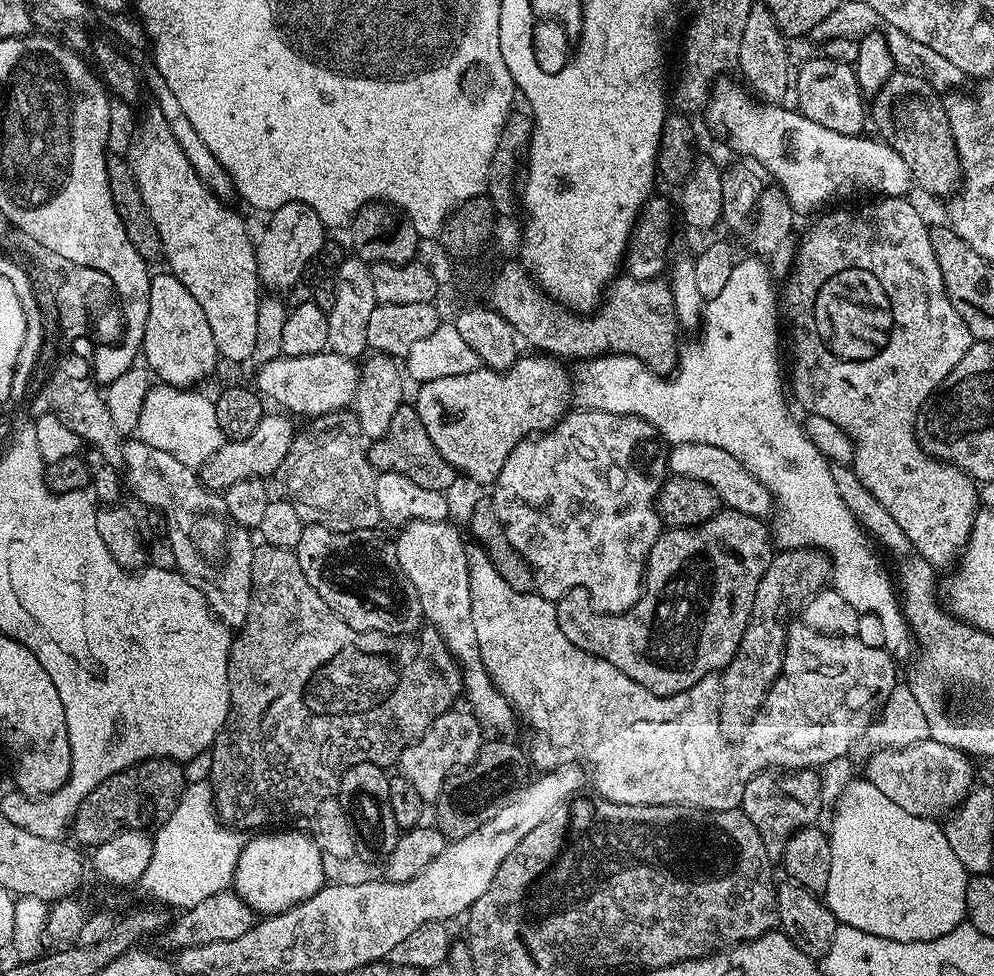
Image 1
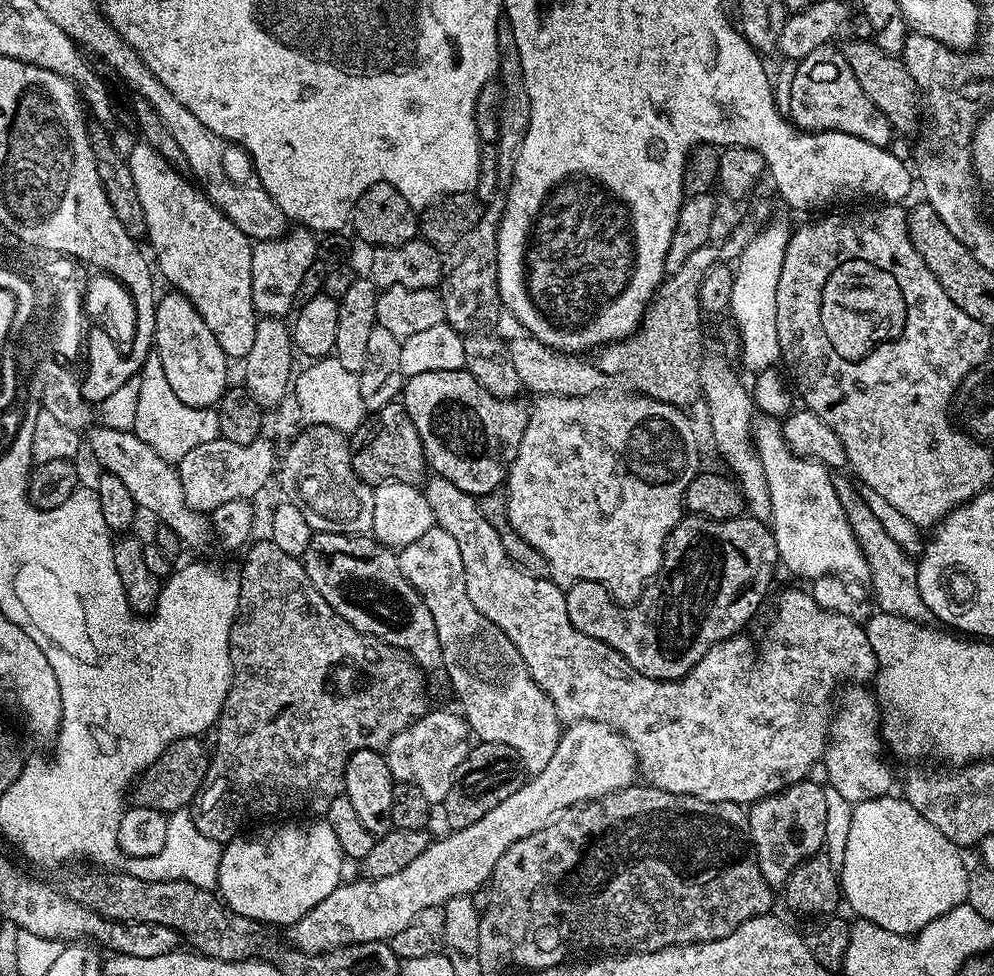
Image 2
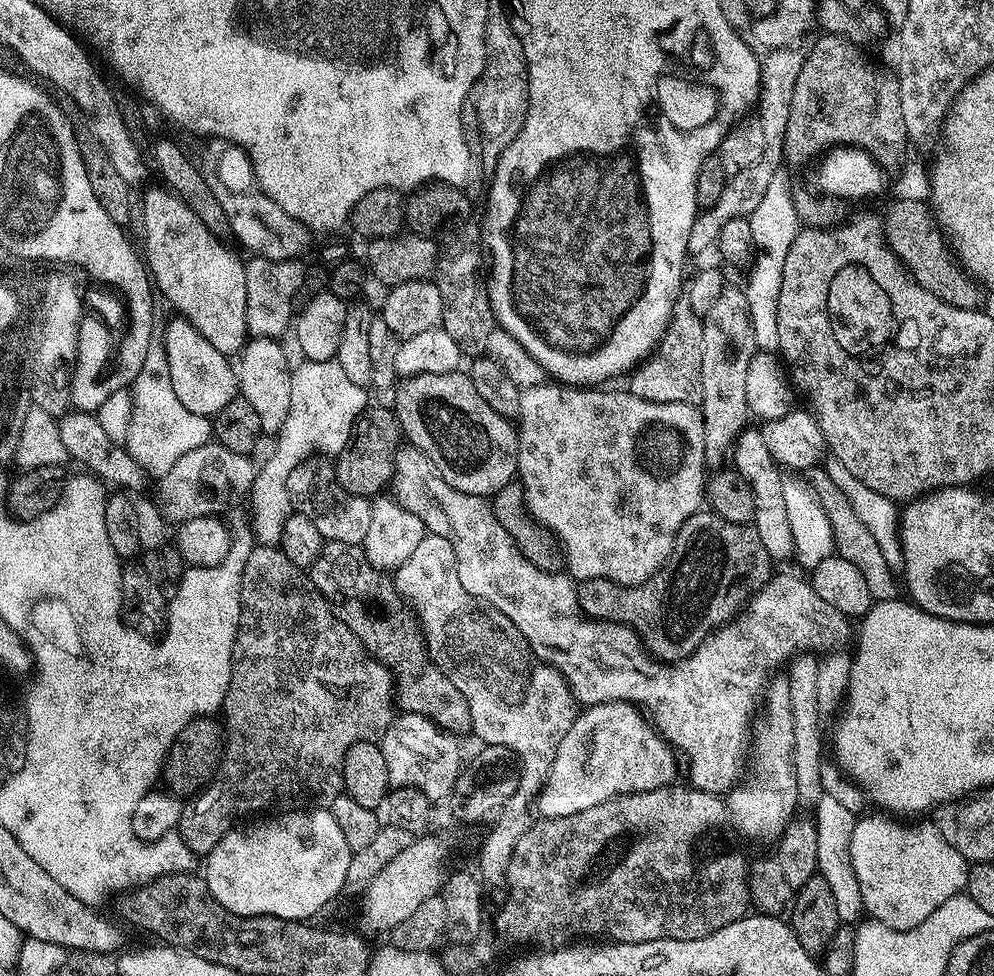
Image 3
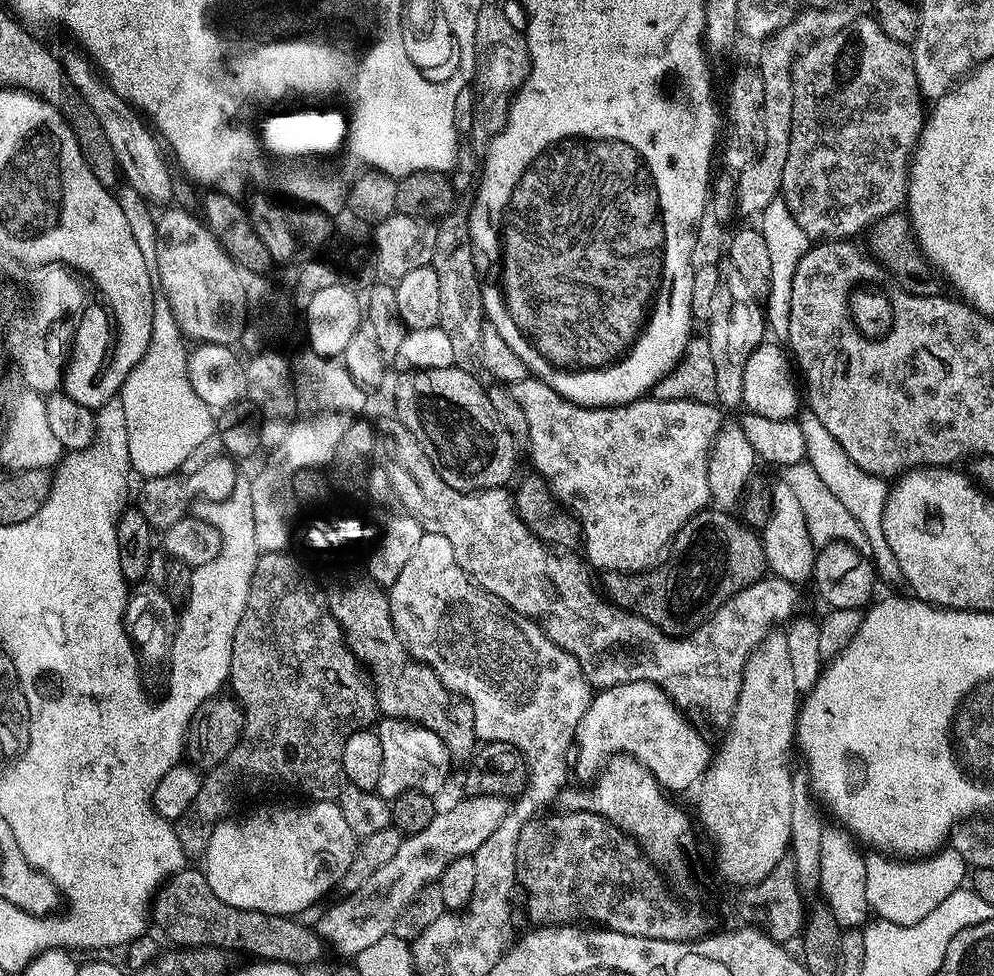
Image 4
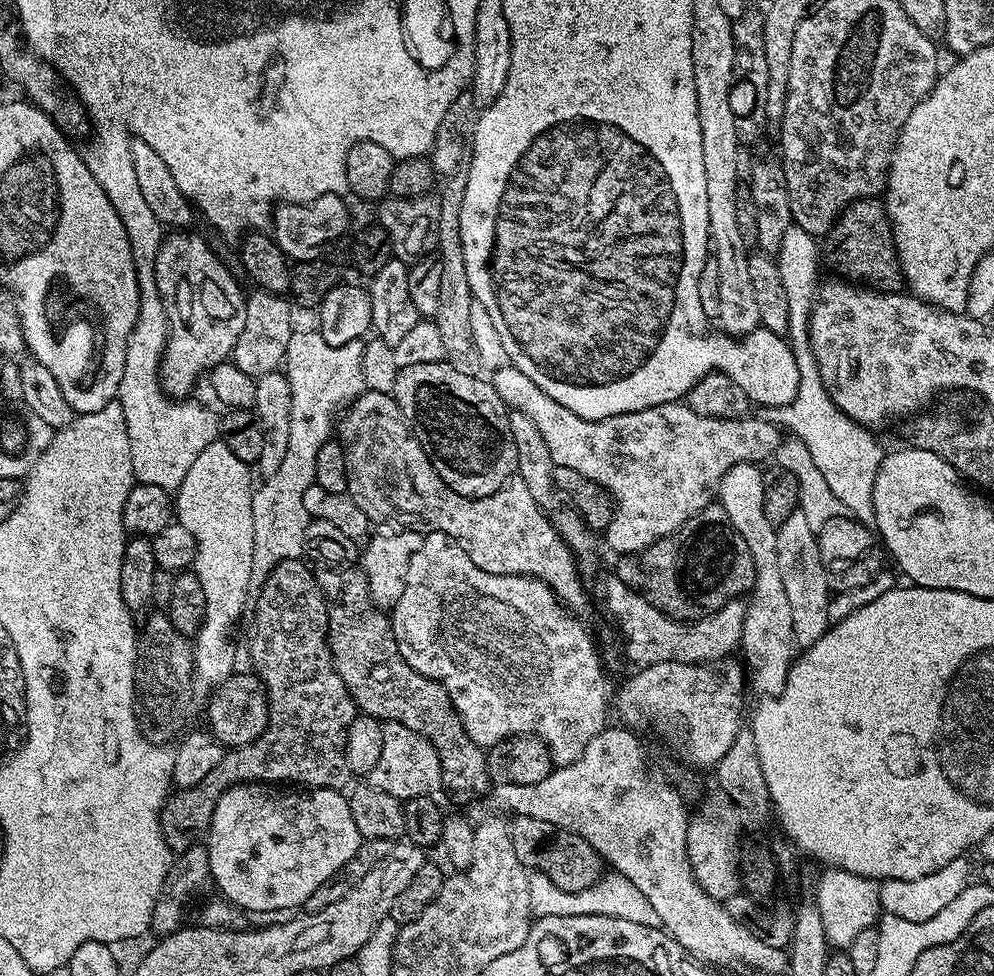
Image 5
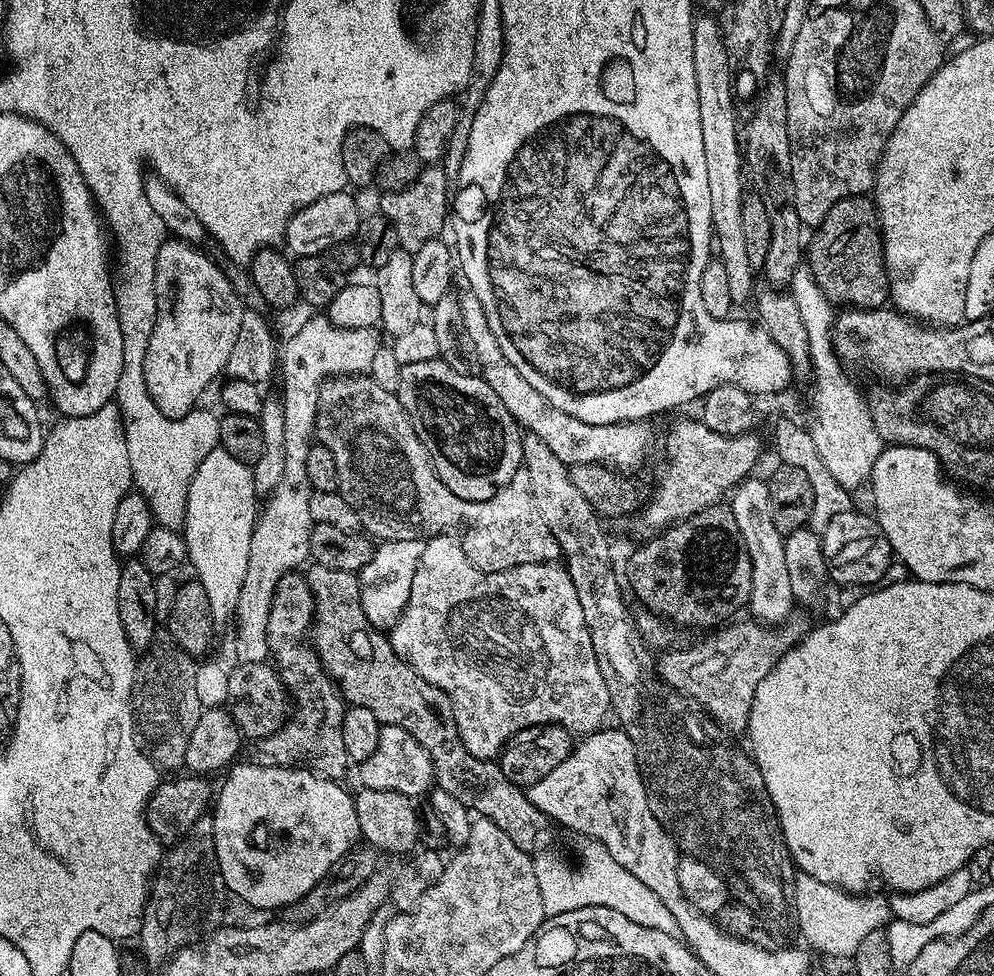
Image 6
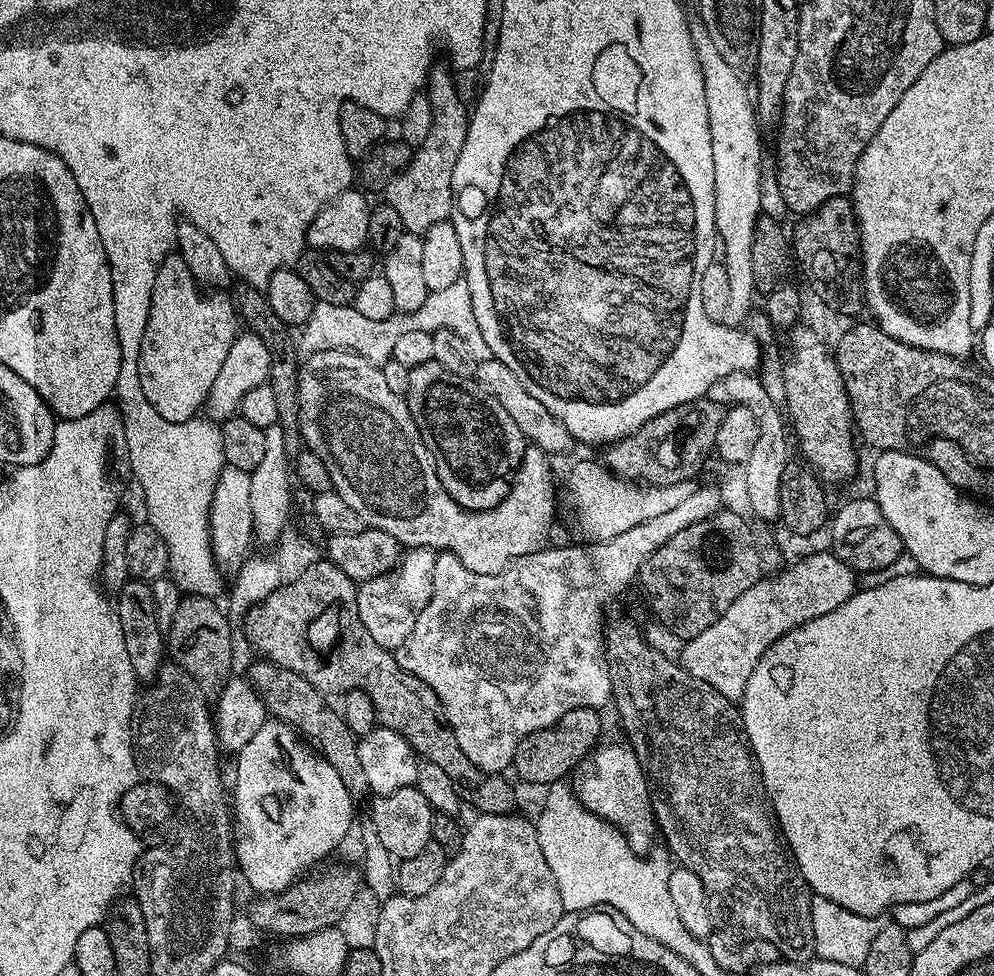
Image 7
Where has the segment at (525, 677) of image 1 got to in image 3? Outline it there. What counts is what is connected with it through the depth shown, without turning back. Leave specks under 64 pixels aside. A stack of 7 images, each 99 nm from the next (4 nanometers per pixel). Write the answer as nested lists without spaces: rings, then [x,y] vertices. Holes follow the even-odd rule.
[[[411,446],[405,449],[405,452],[403,449],[396,457],[391,491],[395,500],[406,510],[410,510],[410,514],[418,514],[418,518],[422,518],[425,529],[431,535],[441,536],[450,542],[456,555],[458,582],[466,586],[471,596],[495,611],[506,614],[533,649],[549,648],[556,652],[555,663],[581,705],[609,704],[612,700],[648,704],[647,711],[660,735],[675,749],[681,748],[688,755],[688,768],[692,771],[690,784],[693,788],[724,794],[737,781],[736,774],[740,770],[740,764],[742,770],[742,757],[750,736],[752,707],[755,704],[757,707],[758,697],[765,691],[766,681],[773,671],[771,668],[775,664],[790,661],[801,650],[831,649],[836,644],[835,640],[842,639],[848,632],[849,621],[838,610],[834,610],[830,602],[823,600],[805,577],[803,580],[800,576],[776,574],[727,624],[713,630],[685,660],[665,662],[654,658],[640,639],[639,632],[627,624],[586,618],[578,602],[577,581],[563,571],[547,572],[539,568],[519,548],[485,497],[454,490],[454,486],[450,486],[450,482],[446,482],[446,478],[438,474],[438,466],[434,466],[425,452]]]

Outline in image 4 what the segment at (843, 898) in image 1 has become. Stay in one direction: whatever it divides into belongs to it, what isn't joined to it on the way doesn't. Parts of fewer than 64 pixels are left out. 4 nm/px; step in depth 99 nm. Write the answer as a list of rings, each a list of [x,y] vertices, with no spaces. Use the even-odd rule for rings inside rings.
[[[945,846],[939,852],[923,858],[893,858],[883,854],[872,854],[866,859],[866,898],[869,909],[879,919],[889,920],[898,926],[914,926],[914,922],[922,922],[930,910],[936,909],[954,890],[958,890],[969,875],[970,866],[951,846]]]

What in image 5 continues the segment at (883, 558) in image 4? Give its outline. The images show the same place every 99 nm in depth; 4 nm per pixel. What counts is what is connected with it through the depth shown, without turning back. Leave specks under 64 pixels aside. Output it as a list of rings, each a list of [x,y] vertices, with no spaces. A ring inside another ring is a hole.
[[[797,352],[795,362],[799,372],[798,393],[784,407],[763,407],[761,417],[783,429],[788,428],[791,435],[804,442],[814,466],[822,471],[831,493],[842,502],[845,511],[861,524],[873,525],[876,518],[872,500],[874,479],[885,458],[885,451],[874,438],[875,433],[871,429],[838,410],[822,382],[820,367],[812,353],[808,360],[800,360],[800,352]]]

